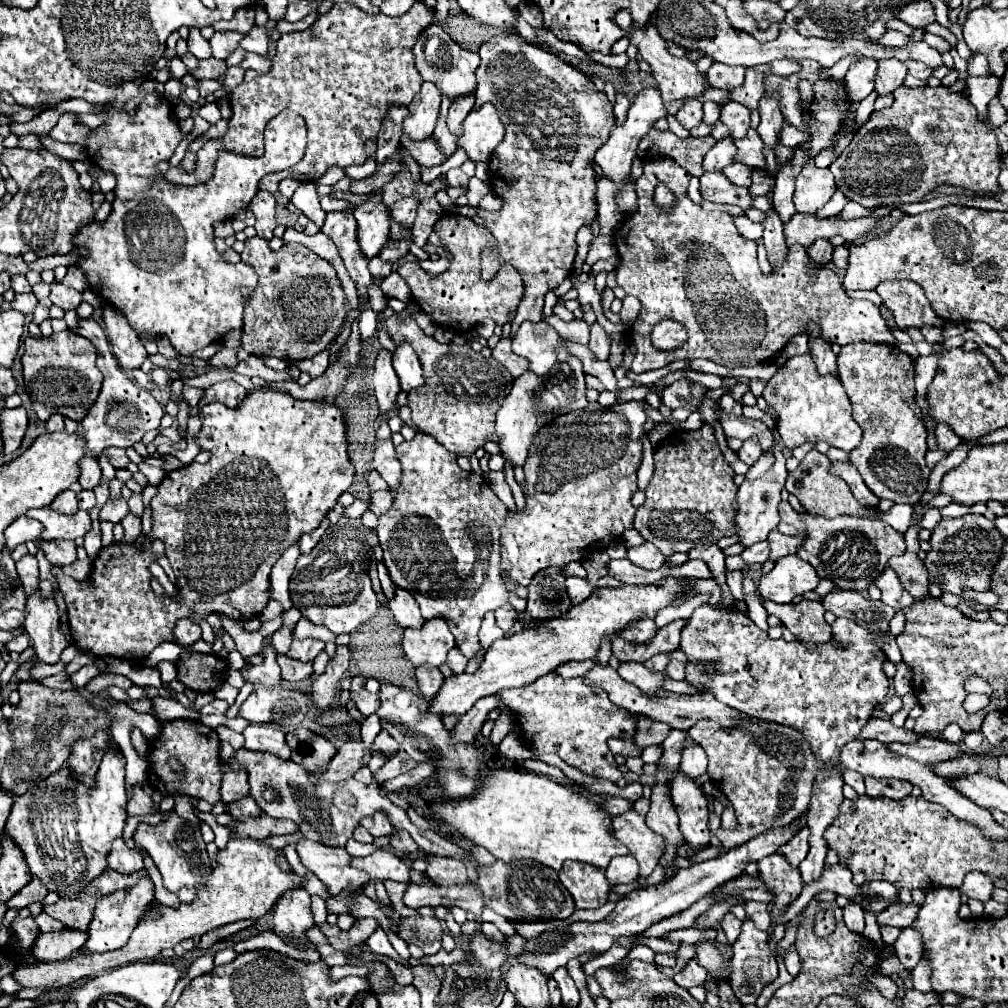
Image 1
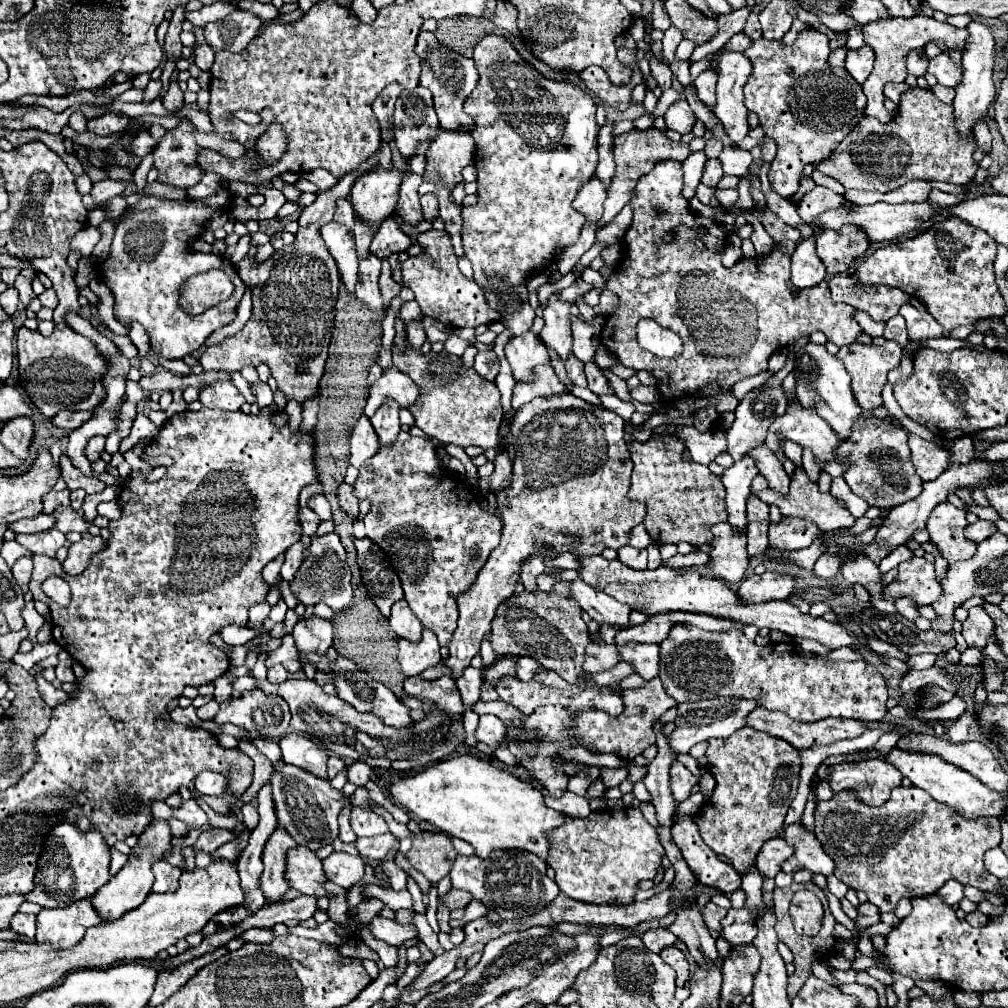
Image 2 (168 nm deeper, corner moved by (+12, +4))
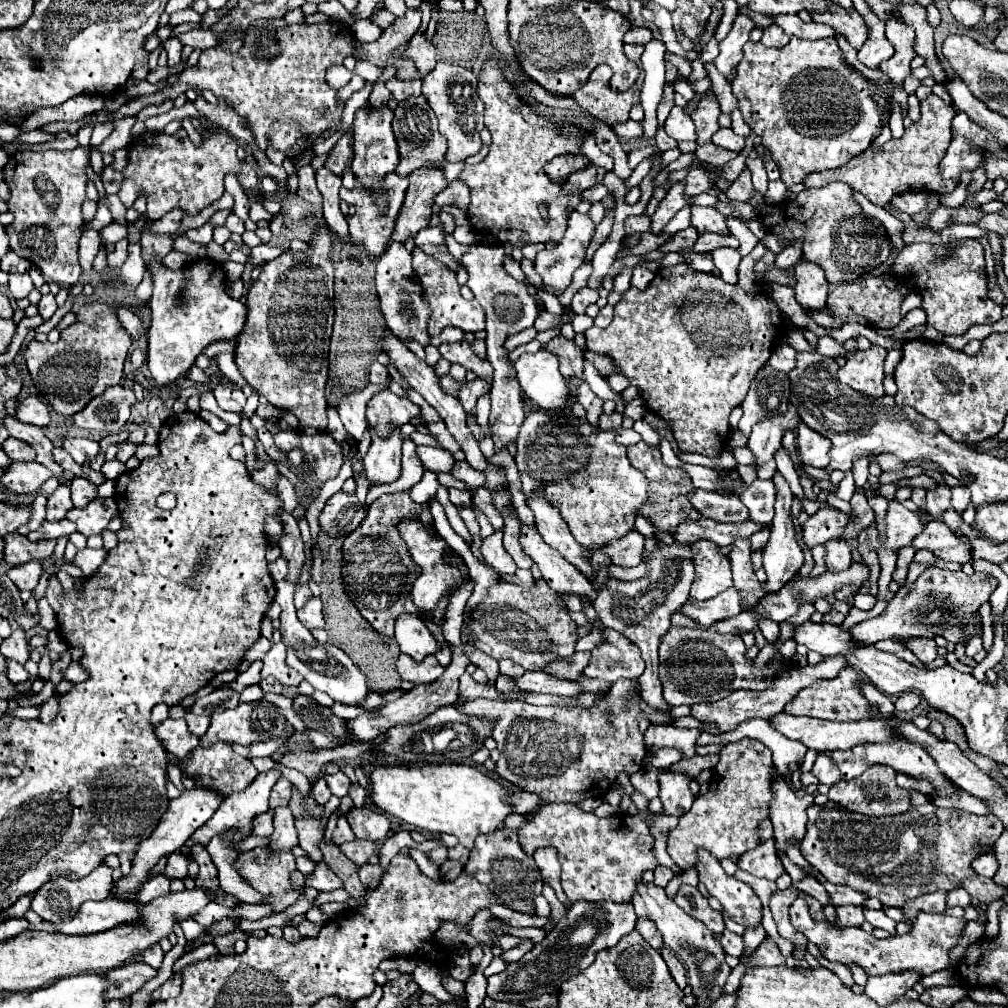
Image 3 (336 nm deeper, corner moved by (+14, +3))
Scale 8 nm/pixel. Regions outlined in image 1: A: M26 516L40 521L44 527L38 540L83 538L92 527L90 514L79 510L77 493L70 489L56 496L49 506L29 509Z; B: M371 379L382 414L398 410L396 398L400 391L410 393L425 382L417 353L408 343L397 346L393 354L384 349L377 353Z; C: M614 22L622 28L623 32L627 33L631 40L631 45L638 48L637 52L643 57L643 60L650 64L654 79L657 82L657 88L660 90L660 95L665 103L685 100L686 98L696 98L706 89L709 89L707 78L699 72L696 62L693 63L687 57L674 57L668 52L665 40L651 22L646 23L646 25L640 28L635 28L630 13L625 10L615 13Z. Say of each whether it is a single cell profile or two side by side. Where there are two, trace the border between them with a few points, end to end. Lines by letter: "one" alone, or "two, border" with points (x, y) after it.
A: two, border (48, 506), (53, 510), (66, 514), (71, 514), (78, 510)
B: two, border (392, 354), (391, 365), (401, 390)
C: one

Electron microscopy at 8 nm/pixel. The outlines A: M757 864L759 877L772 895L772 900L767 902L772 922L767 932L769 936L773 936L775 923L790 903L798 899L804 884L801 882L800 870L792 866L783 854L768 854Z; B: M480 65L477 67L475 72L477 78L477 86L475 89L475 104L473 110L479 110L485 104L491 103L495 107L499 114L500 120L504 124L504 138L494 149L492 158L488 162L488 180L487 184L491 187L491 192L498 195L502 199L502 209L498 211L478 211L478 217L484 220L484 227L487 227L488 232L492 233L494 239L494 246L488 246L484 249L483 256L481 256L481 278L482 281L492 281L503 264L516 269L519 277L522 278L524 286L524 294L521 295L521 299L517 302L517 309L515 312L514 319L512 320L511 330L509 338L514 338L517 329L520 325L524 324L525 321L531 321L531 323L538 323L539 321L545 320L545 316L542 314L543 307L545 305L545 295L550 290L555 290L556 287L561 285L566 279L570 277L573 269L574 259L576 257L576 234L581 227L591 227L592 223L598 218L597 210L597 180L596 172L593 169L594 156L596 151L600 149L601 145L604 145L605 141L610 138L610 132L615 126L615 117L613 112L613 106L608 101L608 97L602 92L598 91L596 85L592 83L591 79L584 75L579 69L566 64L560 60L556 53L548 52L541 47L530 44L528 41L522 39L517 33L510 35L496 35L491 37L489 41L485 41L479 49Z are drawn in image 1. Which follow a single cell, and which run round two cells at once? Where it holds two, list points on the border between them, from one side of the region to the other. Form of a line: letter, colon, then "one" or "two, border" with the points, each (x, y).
A: one
B: one

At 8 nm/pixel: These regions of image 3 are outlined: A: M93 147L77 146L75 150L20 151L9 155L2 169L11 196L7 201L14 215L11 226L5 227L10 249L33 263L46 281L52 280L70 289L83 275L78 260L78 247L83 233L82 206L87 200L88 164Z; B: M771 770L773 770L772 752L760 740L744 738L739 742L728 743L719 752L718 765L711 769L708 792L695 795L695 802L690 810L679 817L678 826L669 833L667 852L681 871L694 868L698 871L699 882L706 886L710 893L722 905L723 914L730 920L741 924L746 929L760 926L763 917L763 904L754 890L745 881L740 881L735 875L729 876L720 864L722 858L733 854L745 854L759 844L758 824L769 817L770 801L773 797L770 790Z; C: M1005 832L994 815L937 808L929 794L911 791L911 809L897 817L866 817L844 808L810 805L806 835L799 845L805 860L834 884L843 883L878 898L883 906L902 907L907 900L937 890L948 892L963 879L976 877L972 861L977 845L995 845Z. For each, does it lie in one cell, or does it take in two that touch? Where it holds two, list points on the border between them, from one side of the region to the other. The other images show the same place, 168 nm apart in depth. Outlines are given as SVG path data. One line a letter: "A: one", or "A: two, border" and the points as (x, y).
A: one
B: two, border (719, 861), (701, 848), (696, 853), (698, 860), (695, 866)
C: one

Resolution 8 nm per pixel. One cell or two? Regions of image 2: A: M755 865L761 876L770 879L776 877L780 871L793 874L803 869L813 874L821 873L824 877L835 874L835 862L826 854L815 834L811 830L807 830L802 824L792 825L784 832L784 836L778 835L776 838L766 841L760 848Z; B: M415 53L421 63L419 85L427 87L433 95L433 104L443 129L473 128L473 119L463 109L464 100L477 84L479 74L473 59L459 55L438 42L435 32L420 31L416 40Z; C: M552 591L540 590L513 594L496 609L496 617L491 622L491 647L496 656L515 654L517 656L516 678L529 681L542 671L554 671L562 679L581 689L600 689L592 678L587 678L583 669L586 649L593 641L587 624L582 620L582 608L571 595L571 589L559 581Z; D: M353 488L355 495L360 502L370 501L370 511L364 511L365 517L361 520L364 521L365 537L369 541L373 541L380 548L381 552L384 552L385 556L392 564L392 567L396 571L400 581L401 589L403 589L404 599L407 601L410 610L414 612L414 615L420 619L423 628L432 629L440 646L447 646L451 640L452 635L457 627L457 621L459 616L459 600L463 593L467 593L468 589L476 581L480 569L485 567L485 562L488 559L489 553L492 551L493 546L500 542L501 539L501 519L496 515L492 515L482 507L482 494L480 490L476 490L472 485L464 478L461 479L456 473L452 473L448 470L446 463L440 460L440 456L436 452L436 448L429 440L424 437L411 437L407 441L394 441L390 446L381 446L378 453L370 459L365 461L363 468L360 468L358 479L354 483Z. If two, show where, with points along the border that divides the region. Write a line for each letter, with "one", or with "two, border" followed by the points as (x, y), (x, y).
A: two, border (784, 836), (785, 840), (793, 848), (793, 851), (780, 866), (781, 870)
B: one
C: two, border (518, 658), (521, 655), (531, 655), (547, 669)
D: one

